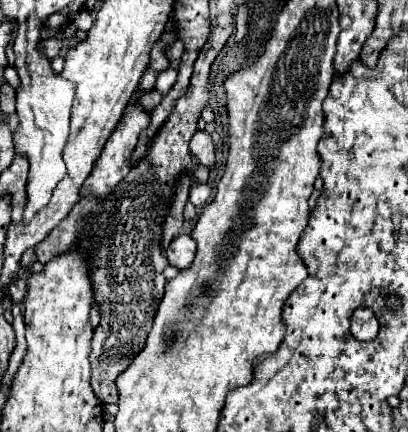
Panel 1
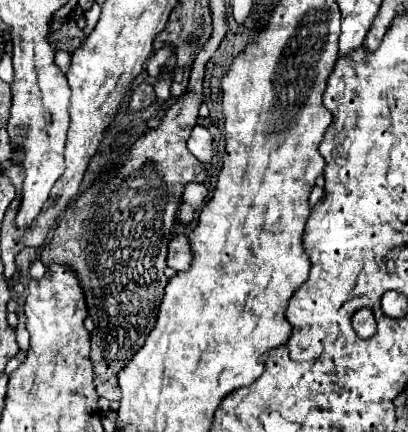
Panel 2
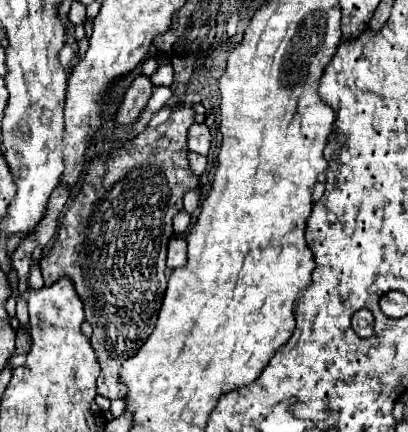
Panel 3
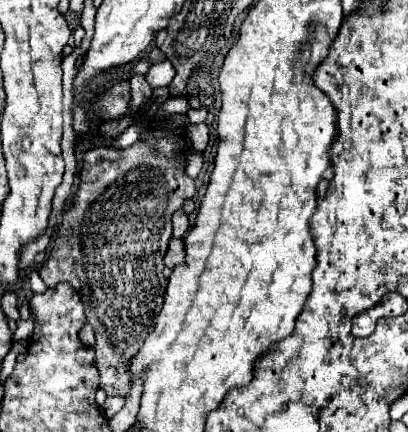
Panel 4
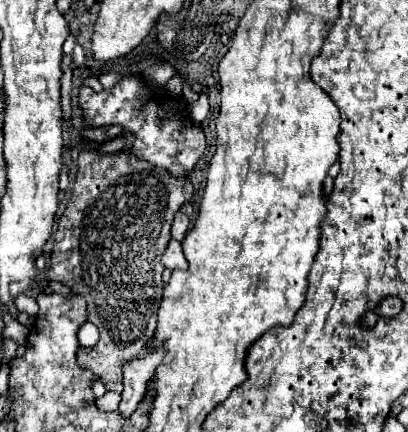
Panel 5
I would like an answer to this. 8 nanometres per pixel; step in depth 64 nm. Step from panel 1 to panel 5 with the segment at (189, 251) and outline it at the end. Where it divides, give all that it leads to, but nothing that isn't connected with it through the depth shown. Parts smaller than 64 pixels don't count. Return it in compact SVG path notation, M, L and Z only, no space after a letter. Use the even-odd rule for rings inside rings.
M170 240L166 252L162 254L162 264L170 270L184 270L186 268L186 258L182 254L182 246L178 240Z

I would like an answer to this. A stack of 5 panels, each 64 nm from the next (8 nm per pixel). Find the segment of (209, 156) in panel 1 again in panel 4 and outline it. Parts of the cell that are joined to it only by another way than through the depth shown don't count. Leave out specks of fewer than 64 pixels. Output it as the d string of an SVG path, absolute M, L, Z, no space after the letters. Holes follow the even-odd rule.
M190 124L186 130L186 140L192 144L192 150L202 152L208 144L208 126L206 124Z

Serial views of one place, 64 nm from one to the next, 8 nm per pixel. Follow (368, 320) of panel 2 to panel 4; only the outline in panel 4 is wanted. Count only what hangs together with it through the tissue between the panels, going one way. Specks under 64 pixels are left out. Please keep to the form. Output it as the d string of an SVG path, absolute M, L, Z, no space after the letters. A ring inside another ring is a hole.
M366 310L366 312L358 314L358 316L352 320L352 334L354 334L354 336L370 336L370 334L374 332L374 328L376 328L376 322L378 322L378 320L372 320L372 316L370 316L368 310Z

